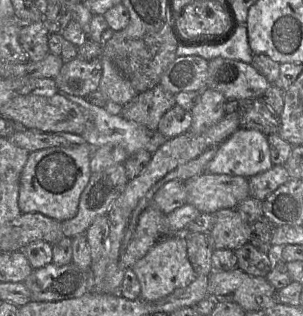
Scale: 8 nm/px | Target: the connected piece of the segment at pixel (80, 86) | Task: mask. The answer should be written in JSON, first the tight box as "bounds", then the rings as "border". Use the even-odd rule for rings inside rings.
{"bounds":[54,57,101,98],"border":[[[76,57],[64,62],[54,80],[59,93],[85,98],[99,89],[101,76],[100,59],[85,61]]]}

